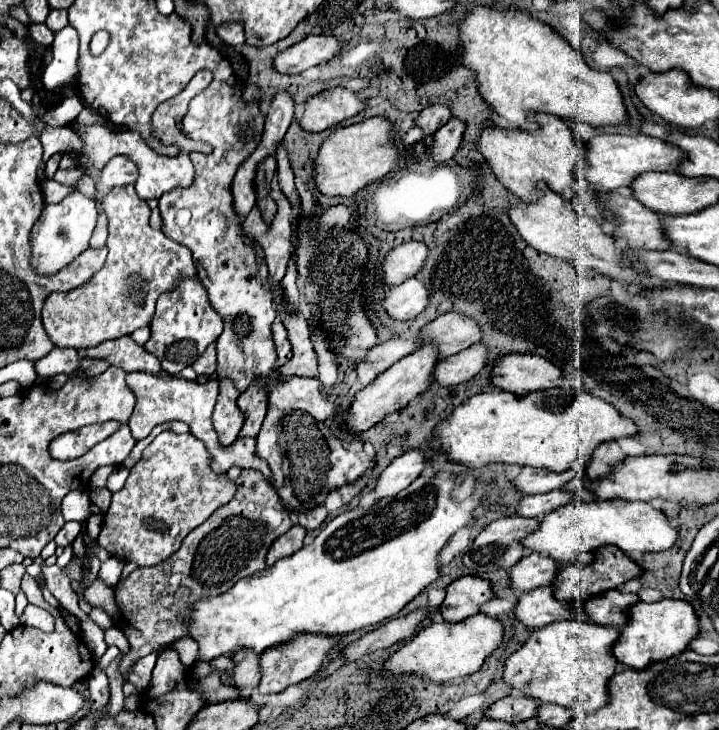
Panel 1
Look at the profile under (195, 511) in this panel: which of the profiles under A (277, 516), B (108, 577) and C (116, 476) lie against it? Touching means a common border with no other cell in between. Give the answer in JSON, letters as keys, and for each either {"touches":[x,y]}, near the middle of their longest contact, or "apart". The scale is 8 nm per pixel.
{"A":{"touches":[191,531]},"B":{"touches":[118,558]},"C":{"touches":[124,483]}}

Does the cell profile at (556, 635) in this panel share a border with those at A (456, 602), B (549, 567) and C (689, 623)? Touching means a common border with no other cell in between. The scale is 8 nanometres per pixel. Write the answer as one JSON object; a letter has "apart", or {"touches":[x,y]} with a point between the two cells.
{"A":"apart","B":"apart","C":{"touches":[612,647]}}

